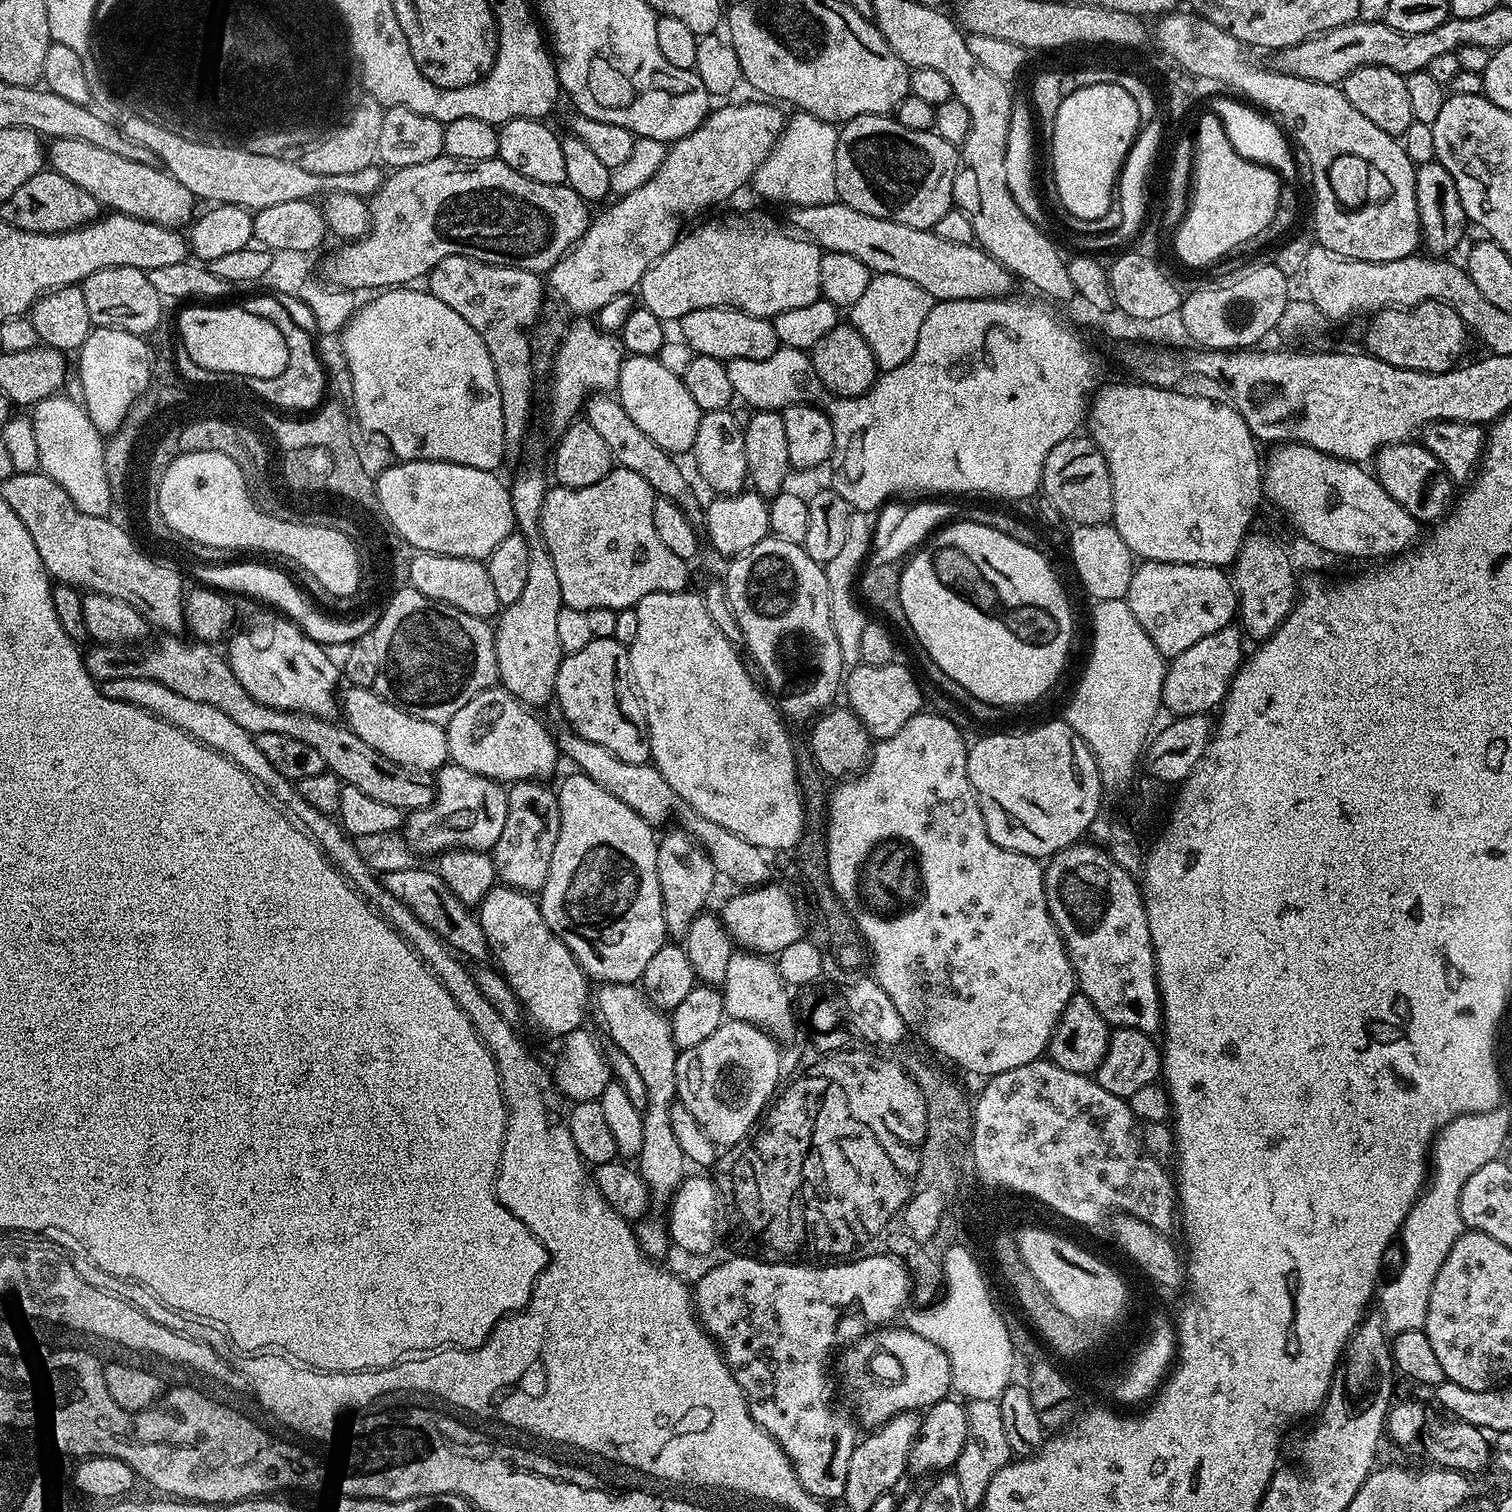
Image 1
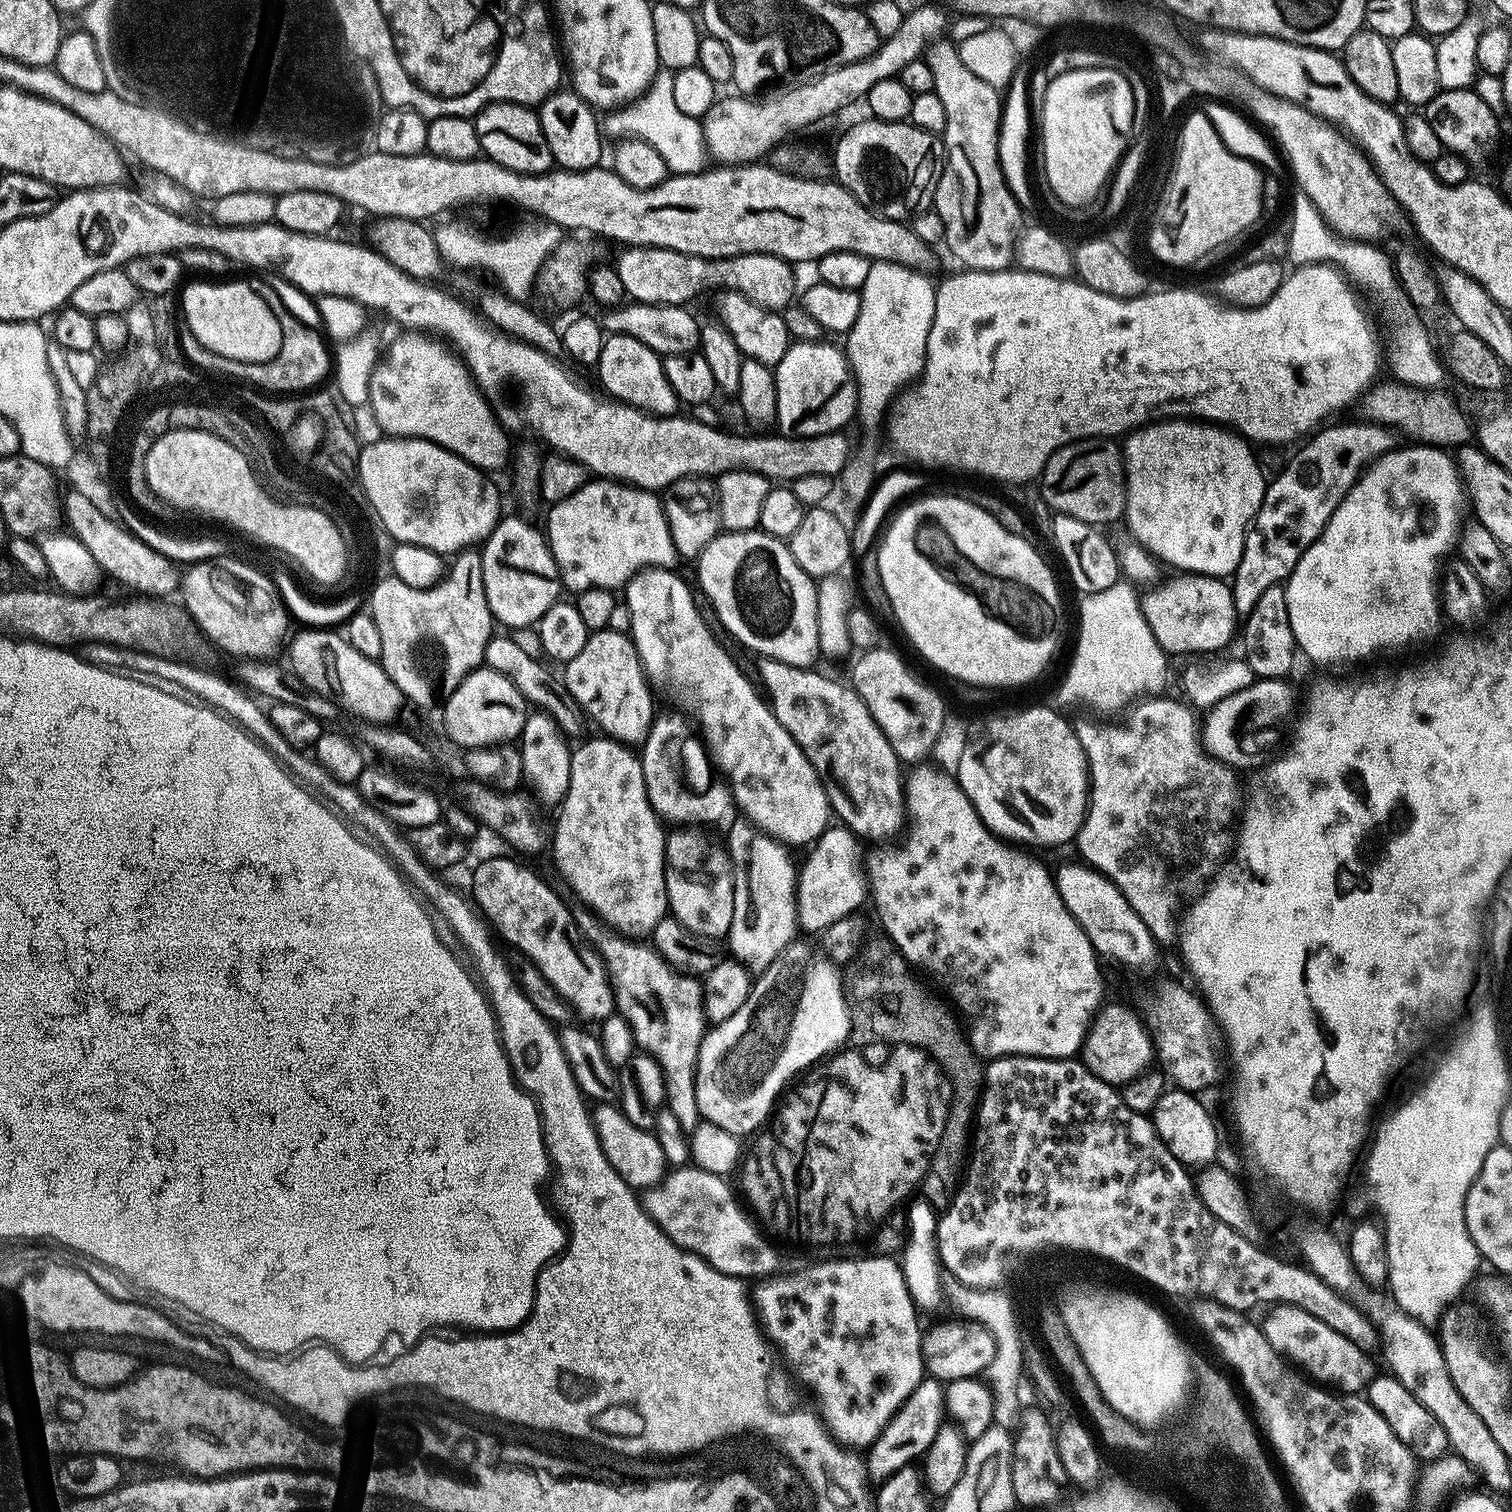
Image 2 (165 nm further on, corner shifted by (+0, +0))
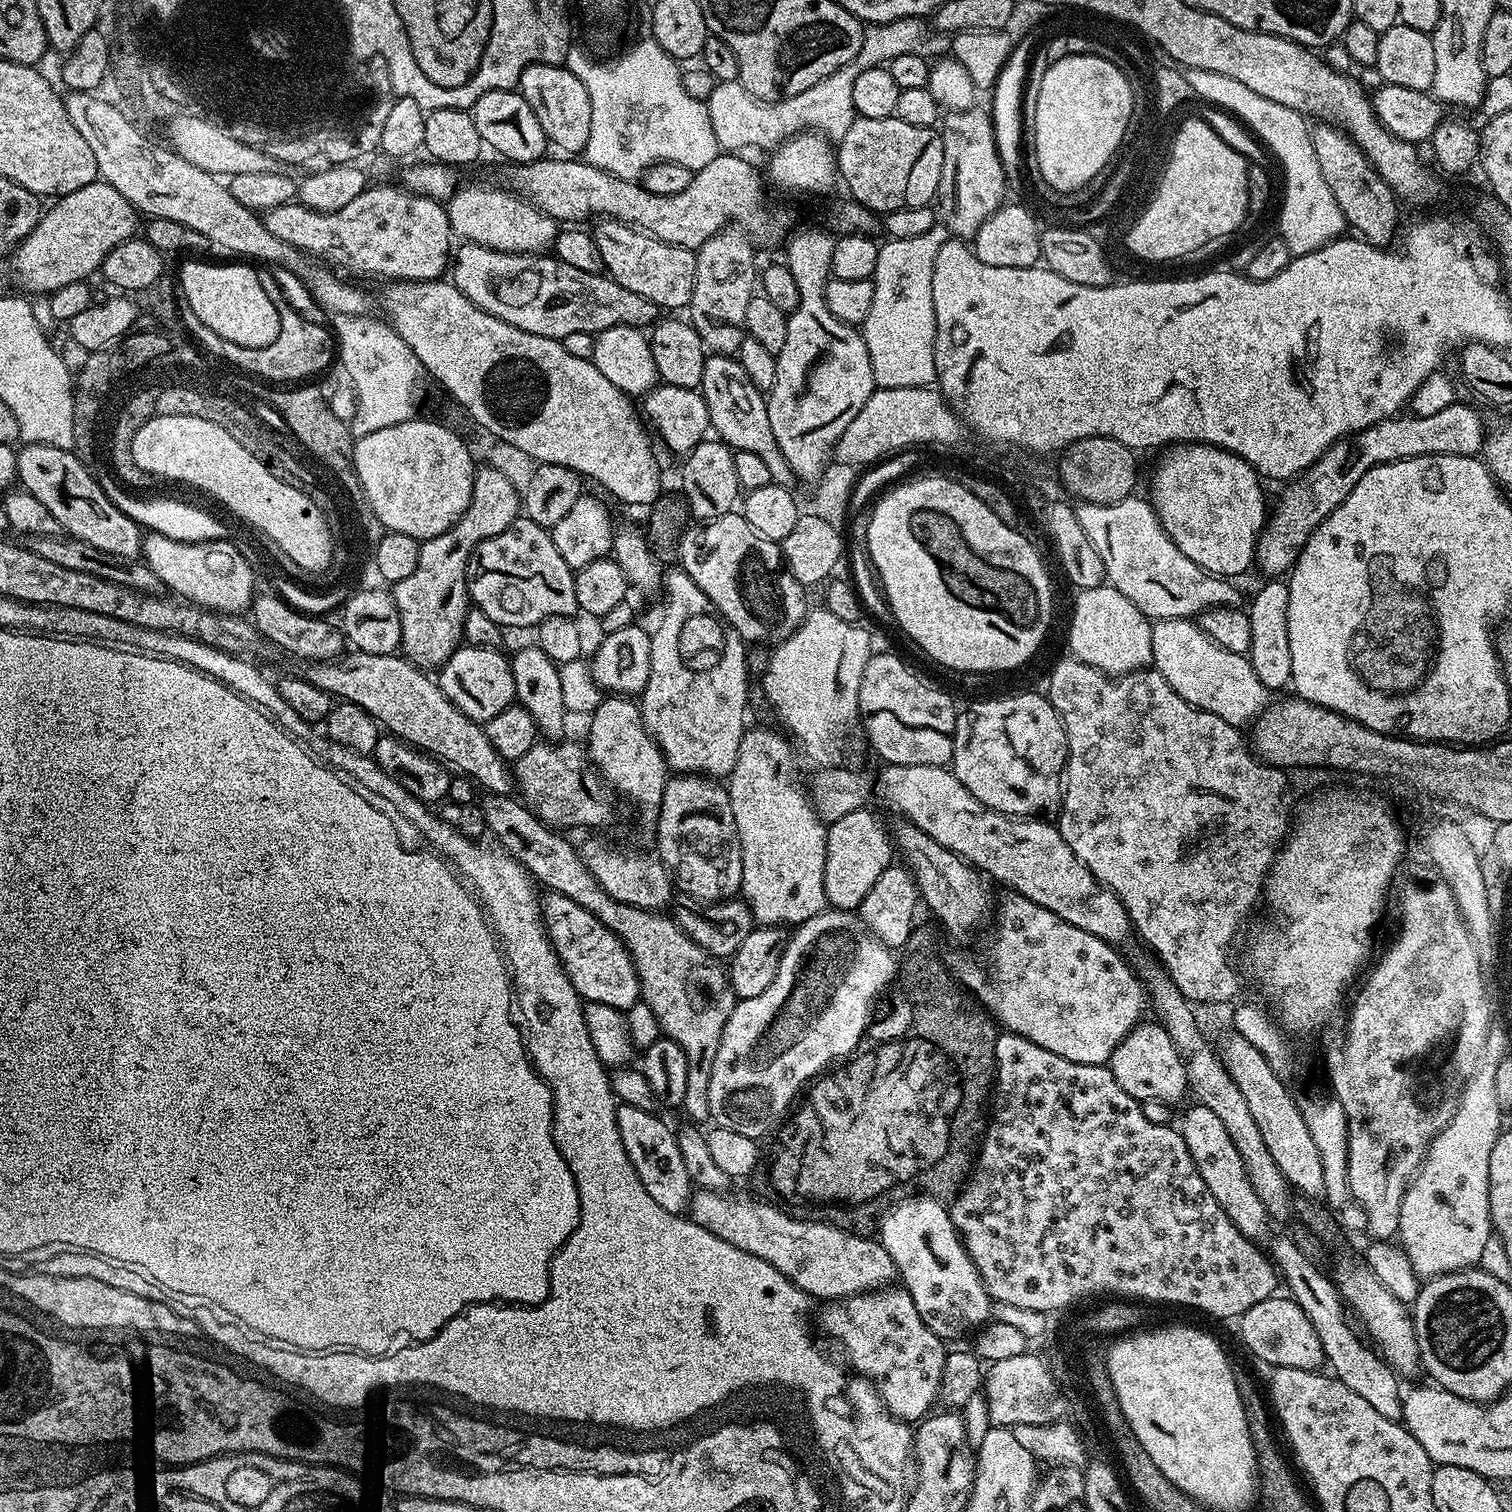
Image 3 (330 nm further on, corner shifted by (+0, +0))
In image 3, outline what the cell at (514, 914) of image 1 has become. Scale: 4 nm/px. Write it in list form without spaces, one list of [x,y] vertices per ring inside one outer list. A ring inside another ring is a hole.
[[[548,892],[542,900],[544,931],[556,951],[556,957],[570,978],[581,1001],[602,1002],[611,1008],[626,1010],[640,1000],[640,979],[628,955],[628,947],[620,941],[590,910],[582,910],[578,902],[570,902],[557,892]]]

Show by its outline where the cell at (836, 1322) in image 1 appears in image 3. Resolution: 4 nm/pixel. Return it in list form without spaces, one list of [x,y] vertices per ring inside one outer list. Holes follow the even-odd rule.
[[[889,1286],[875,1292],[859,1292],[856,1296],[845,1296],[843,1300],[829,1300],[821,1308],[824,1308],[820,1312],[821,1330],[833,1336],[848,1351],[852,1359],[851,1371],[875,1384],[876,1393],[890,1415],[905,1422],[919,1422],[933,1411],[940,1395],[946,1344],[928,1329],[922,1318],[918,1318],[918,1310],[914,1310],[914,1302],[903,1287]]]

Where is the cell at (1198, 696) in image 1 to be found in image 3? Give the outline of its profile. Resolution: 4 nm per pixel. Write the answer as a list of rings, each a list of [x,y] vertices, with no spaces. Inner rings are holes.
[[[1457,402],[1446,406],[1446,410],[1438,410],[1438,414],[1426,414],[1417,416],[1415,414],[1397,414],[1388,420],[1378,422],[1366,430],[1356,432],[1353,436],[1345,436],[1337,444],[1331,444],[1303,474],[1295,477],[1287,485],[1288,488],[1280,496],[1276,504],[1276,513],[1267,517],[1264,529],[1256,537],[1255,567],[1265,572],[1265,577],[1280,578],[1291,569],[1296,562],[1296,553],[1304,547],[1310,533],[1317,528],[1323,520],[1330,515],[1337,506],[1354,490],[1358,478],[1366,474],[1379,464],[1389,464],[1395,460],[1405,460],[1411,456],[1476,456],[1483,449],[1486,427],[1484,420],[1468,404]]]

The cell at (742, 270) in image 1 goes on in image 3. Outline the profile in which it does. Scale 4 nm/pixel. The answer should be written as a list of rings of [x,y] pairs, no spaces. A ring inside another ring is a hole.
[[[604,218],[597,224],[600,225],[591,229],[592,237],[602,254],[604,272],[618,282],[618,286],[642,294],[642,298],[654,302],[660,310],[689,307],[695,280],[696,253],[693,249],[655,240],[647,232],[623,224],[621,220]]]

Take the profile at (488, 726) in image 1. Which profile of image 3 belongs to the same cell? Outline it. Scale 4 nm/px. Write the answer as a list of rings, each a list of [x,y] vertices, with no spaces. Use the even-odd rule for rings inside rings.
[[[461,646],[438,672],[438,683],[446,698],[450,698],[450,702],[454,702],[454,706],[458,706],[466,718],[477,722],[502,714],[502,710],[509,708],[516,700],[509,657],[496,651],[500,650],[495,647]]]

